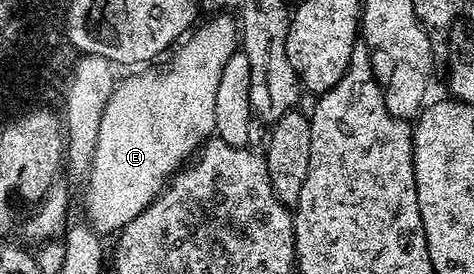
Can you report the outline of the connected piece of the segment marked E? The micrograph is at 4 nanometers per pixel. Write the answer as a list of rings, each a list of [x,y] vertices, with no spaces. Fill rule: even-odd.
[[[216,16],[209,24],[201,23],[171,53],[173,56],[168,68],[162,69],[160,73],[136,70],[133,71],[136,72],[133,76],[126,77],[124,81],[121,79],[115,85],[101,114],[97,148],[94,150],[92,168],[86,175],[88,181],[86,220],[96,232],[116,234],[131,220],[138,218],[138,214],[142,214],[142,210],[146,210],[146,206],[154,202],[154,198],[162,191],[164,185],[195,157],[200,151],[200,145],[215,133],[214,98],[218,94],[218,81],[222,79],[222,70],[226,67],[226,62],[230,62],[230,58],[238,50],[238,24],[235,19],[233,20],[228,16]]]

